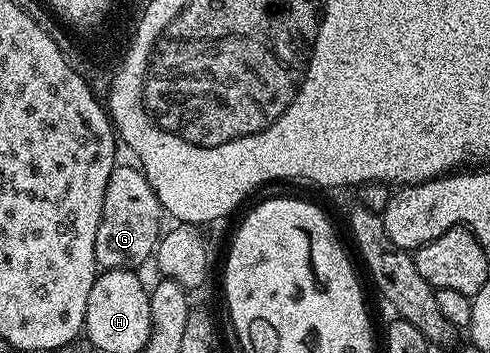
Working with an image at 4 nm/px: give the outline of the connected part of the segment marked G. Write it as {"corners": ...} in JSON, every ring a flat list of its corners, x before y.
{"corners":[[136,165,113,167,111,180,107,180,107,192,103,196,103,216,99,220,99,232,95,232,95,260,102,271,141,268,154,257,163,235,161,228,163,211,147,176]]}

